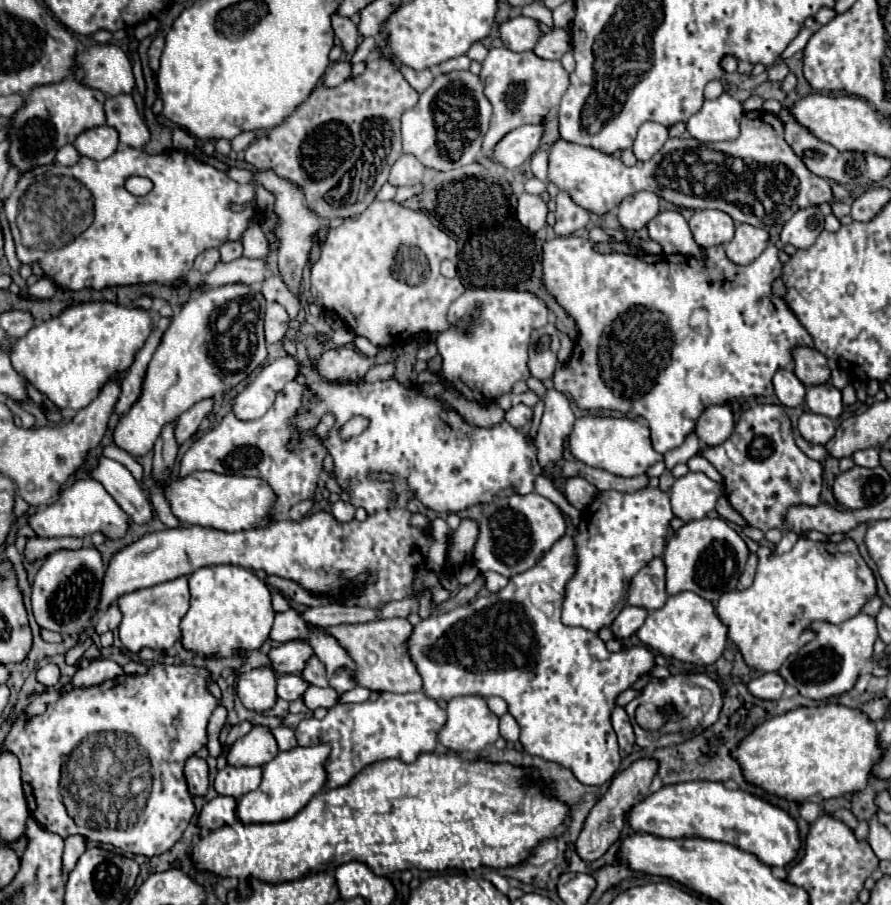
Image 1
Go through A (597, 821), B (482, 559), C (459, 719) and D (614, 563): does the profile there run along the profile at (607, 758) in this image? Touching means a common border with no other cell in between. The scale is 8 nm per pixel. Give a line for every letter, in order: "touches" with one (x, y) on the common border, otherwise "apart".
A: touches (612, 777)
B: touches (540, 559)
C: touches (466, 695)
D: touches (573, 626)

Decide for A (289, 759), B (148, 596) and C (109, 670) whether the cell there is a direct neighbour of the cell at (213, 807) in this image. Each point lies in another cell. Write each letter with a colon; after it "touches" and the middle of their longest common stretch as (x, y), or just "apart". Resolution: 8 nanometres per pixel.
A: touches (236, 808)
B: apart
C: apart

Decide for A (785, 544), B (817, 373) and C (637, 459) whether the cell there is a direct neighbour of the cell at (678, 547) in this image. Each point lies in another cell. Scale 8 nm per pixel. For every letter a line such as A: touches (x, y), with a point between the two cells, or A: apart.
A: apart
B: apart
C: apart

